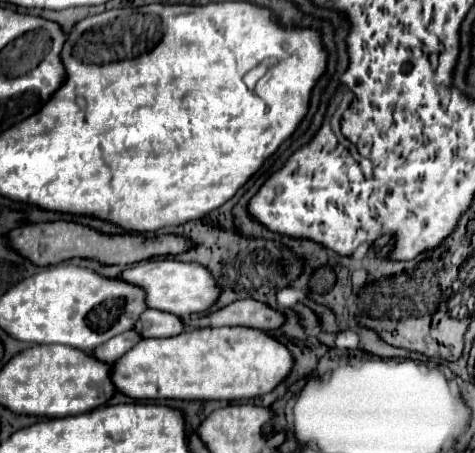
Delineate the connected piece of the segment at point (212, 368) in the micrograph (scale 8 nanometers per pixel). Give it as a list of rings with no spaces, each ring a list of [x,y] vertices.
[[[200,327],[174,337],[140,341],[114,363],[114,385],[134,399],[252,399],[270,393],[294,369],[292,351],[264,329],[252,327]]]

